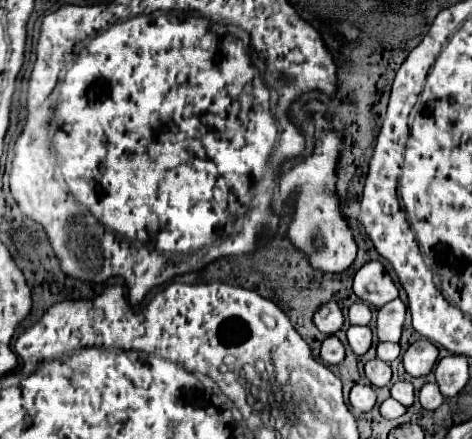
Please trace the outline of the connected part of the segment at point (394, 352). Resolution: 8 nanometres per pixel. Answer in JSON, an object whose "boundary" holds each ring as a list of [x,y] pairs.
{"boundary":[[[378,343],[376,345],[376,357],[386,361],[386,363],[392,363],[398,355],[400,355],[400,345],[398,343]]]}

